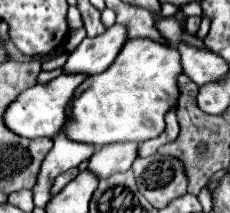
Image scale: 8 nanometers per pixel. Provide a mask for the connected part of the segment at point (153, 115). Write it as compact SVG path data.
M133 38L109 72L89 76L77 90L71 104L71 124L63 130L71 140L105 146L113 142L145 142L165 130L165 116L177 108L181 62L177 48L151 38Z

